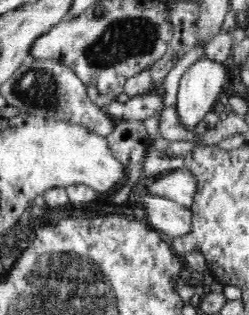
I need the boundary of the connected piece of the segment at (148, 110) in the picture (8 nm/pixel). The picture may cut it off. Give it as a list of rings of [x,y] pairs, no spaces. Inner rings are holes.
[[[148,92],[142,96],[131,97],[127,102],[113,102],[102,106],[101,110],[116,121],[141,121],[155,116],[162,109],[164,93]]]

